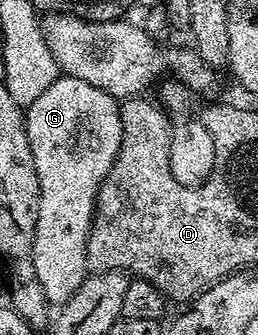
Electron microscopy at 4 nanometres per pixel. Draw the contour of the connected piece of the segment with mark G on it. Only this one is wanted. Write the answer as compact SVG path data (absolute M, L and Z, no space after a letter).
M61 75L24 110L24 114L27 143L39 175L39 219L35 223L33 240L35 275L39 275L50 306L57 307L79 291L87 276L87 239L93 226L93 210L97 208L97 192L107 175L113 172L123 139L121 107L118 98L107 91L91 87L91 83L83 83L83 79Z

